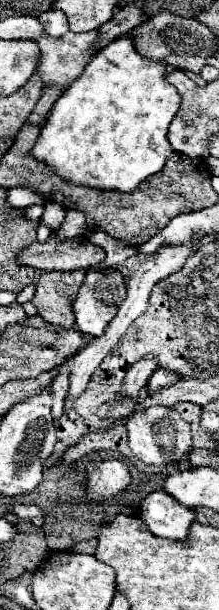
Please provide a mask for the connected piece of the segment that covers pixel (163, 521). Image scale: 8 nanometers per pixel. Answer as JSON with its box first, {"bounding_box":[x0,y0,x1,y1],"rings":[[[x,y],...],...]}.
{"bounding_box":[141,489,195,541],"rings":[[[159,489],[141,503],[141,519],[153,533],[157,533],[157,537],[177,541],[189,535],[189,525],[195,521],[195,513]]]}

